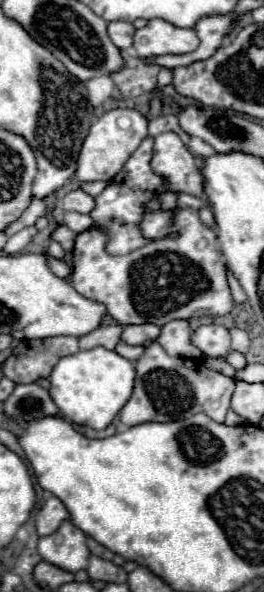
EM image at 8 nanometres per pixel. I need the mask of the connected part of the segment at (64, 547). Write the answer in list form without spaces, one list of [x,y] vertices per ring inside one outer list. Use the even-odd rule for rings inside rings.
[[[68,519],[60,525],[56,533],[40,537],[38,553],[44,561],[72,573],[86,569],[90,557],[90,551],[86,547],[86,535],[76,529]]]

